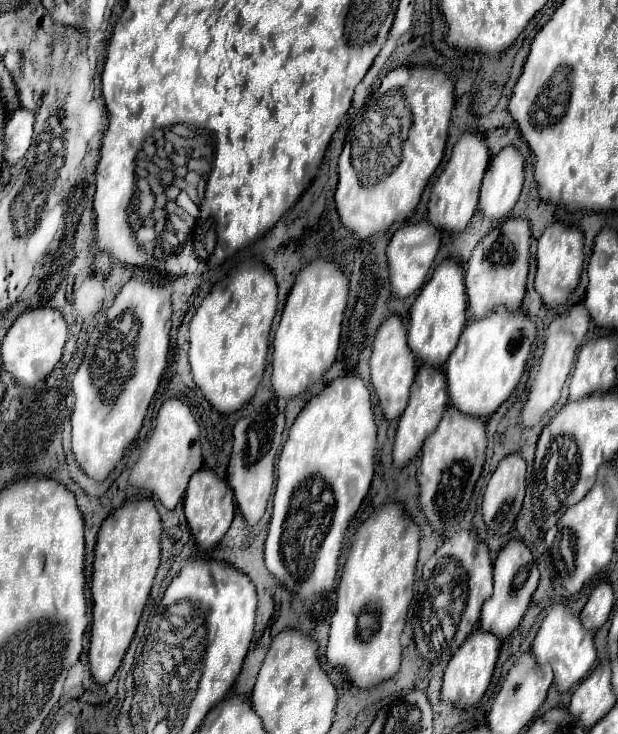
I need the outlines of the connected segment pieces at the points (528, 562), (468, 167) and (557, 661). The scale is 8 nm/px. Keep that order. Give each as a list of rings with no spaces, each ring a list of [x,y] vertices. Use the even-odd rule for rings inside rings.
[[[516,539],[508,541],[494,561],[494,593],[482,605],[480,627],[486,629],[488,633],[494,633],[500,639],[506,639],[518,627],[522,615],[526,613],[532,593],[536,591],[536,585],[538,585],[538,569],[534,565],[530,549],[522,541]]]
[[[464,131],[458,143],[454,145],[446,167],[438,175],[436,183],[432,185],[432,193],[428,201],[428,221],[432,225],[438,225],[438,229],[446,229],[454,233],[460,233],[466,229],[466,225],[470,223],[476,211],[480,183],[488,169],[488,163],[490,163],[490,153],[488,153],[484,137],[476,131]]]
[[[554,605],[544,621],[540,623],[540,629],[536,633],[536,639],[532,643],[532,653],[540,663],[550,663],[554,671],[554,685],[560,693],[572,689],[582,681],[588,671],[592,669],[596,661],[596,647],[594,647],[594,633],[588,631],[576,615],[570,613],[566,605]]]

